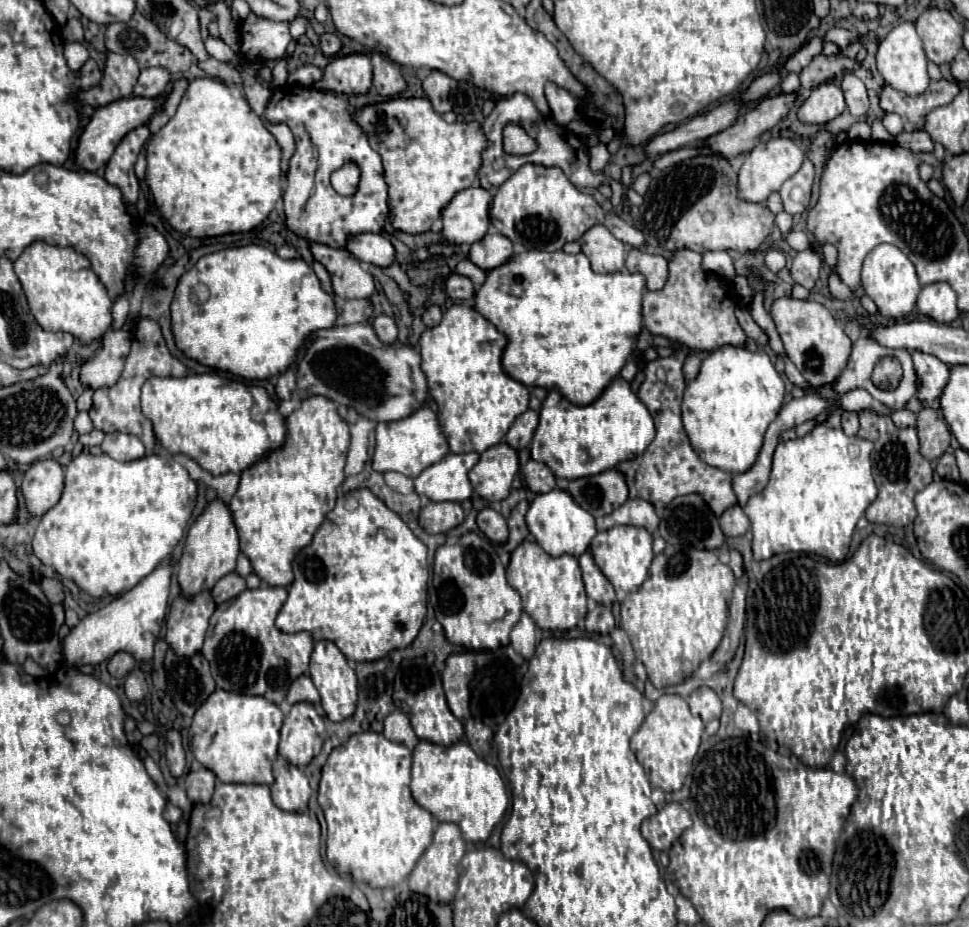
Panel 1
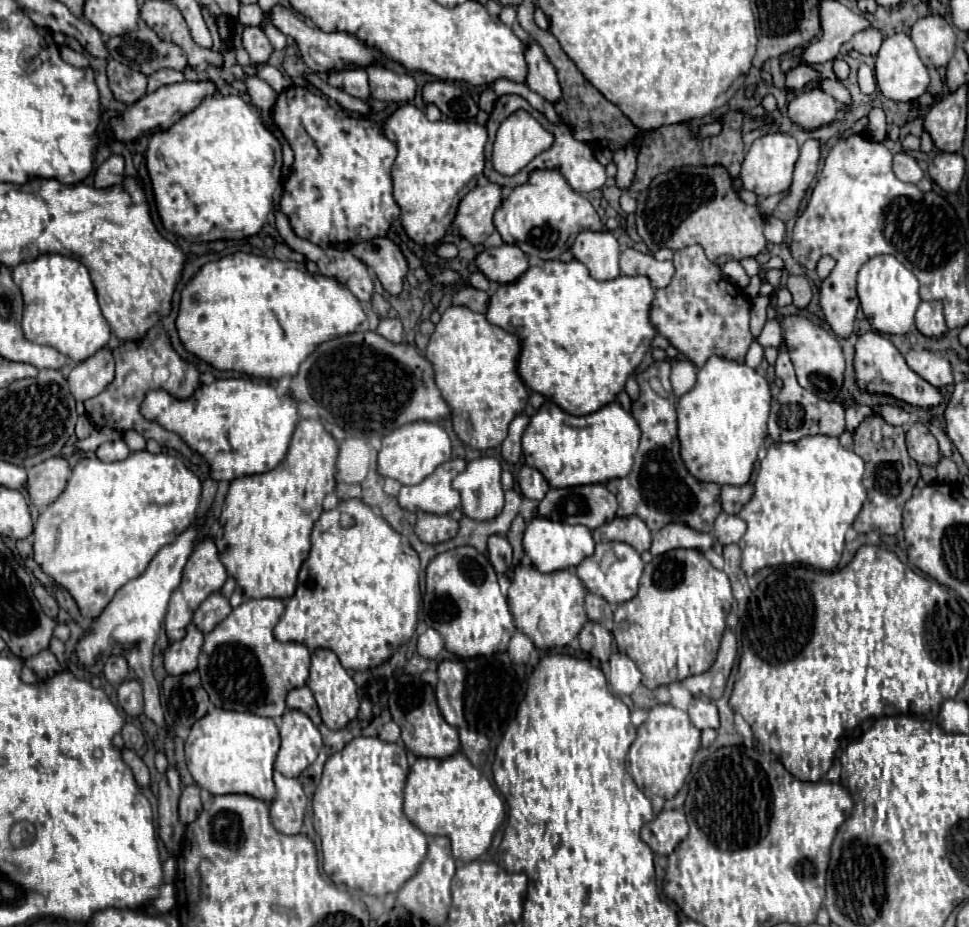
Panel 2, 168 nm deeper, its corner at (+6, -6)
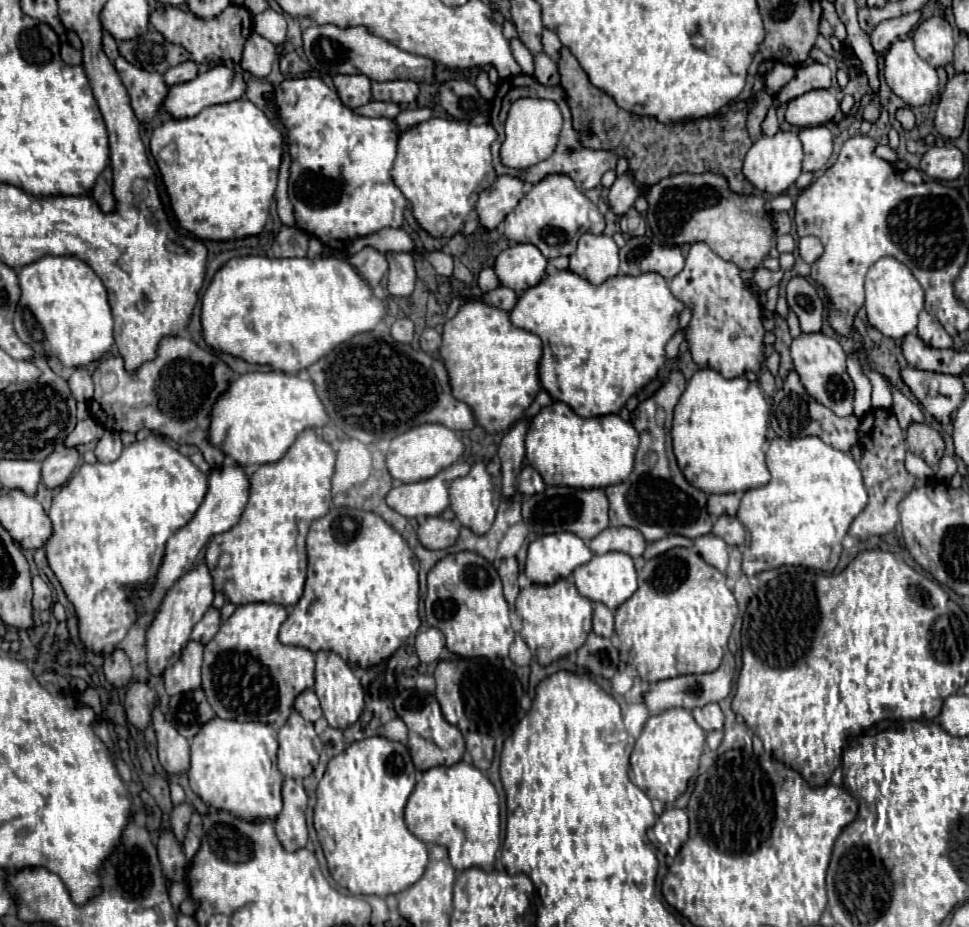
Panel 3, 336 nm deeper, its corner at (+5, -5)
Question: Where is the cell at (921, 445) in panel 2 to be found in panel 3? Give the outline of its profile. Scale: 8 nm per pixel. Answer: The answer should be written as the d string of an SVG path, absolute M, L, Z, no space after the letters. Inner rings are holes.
M910 424L910 428L906 430L906 442L908 450L920 456L932 468L940 462L944 454L944 440L934 428L926 424Z

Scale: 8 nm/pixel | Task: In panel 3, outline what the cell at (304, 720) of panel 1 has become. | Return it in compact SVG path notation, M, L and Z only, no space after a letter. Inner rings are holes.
M296 710L290 714L288 722L280 728L278 744L280 744L278 770L286 778L310 776L324 748L322 740L314 732L312 722L304 720Z

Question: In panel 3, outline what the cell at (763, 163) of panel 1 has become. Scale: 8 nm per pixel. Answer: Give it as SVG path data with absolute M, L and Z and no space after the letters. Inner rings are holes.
M780 130L774 136L760 136L744 158L744 176L758 192L778 196L786 192L802 172L802 144L794 132Z

